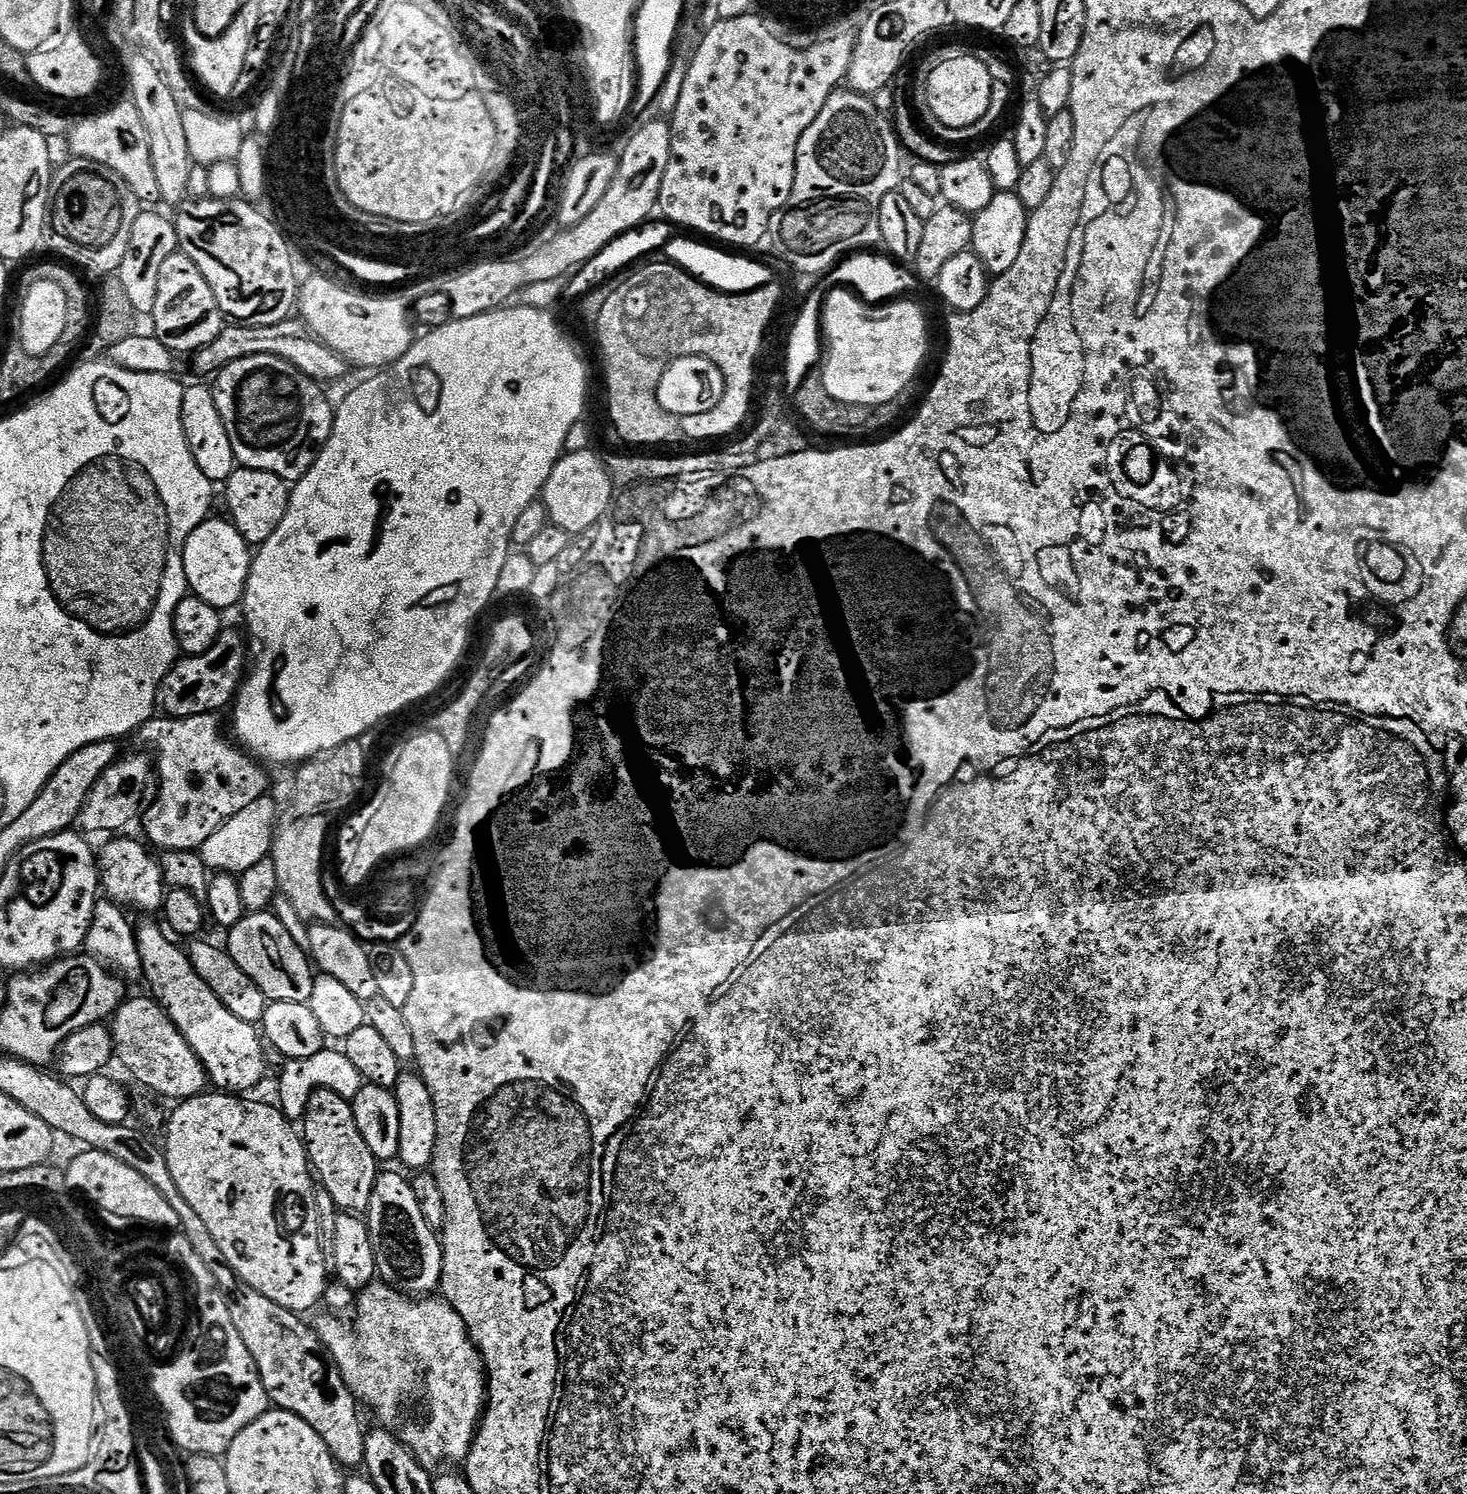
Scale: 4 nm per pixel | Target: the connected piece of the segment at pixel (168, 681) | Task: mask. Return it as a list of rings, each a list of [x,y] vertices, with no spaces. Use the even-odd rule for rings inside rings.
[[[221,631],[220,637],[216,639],[214,646],[210,646],[210,650],[197,656],[177,659],[161,682],[155,707],[165,717],[174,720],[194,718],[198,714],[223,713],[223,708],[227,709],[235,701],[236,693],[246,679],[246,669],[250,664],[245,637],[241,633],[240,636],[236,632]]]

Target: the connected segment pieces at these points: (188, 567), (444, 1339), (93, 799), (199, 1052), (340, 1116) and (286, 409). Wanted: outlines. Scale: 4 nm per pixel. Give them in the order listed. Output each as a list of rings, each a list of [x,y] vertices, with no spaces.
[[[231,519],[201,522],[184,543],[184,573],[188,579],[191,595],[202,602],[221,610],[227,610],[241,603],[252,569],[253,549]]]
[[[383,1282],[369,1284],[356,1300],[354,1334],[334,1341],[332,1356],[344,1368],[357,1368],[363,1403],[382,1414],[390,1414],[391,1422],[399,1427],[396,1427],[397,1435],[420,1462],[431,1467],[461,1465],[479,1431],[487,1399],[487,1377],[482,1356],[474,1347],[461,1316],[442,1298],[434,1299],[432,1296],[411,1298]]]
[[[144,756],[121,757],[103,772],[102,778],[92,788],[84,804],[84,811],[81,812],[81,826],[90,832],[118,834],[125,831],[122,829],[140,817],[143,819],[155,803],[153,778],[154,766],[149,757],[148,759]]]
[[[152,924],[148,928],[150,934],[146,934],[144,927],[135,927],[136,943],[140,946],[140,967],[143,977],[148,978],[148,984],[152,987],[151,995],[168,1012],[170,1023],[185,1036],[186,1042],[200,1059],[207,1079],[217,1089],[229,1094],[251,1093],[248,1092],[251,1088],[263,1082],[264,1071],[268,1068],[264,1061],[266,1044],[257,1025],[234,1016],[195,972],[189,953],[168,940],[169,933],[161,928]]]
[[[318,1089],[308,1099],[302,1126],[304,1144],[308,1147],[308,1161],[312,1164],[319,1187],[328,1191],[329,1198],[337,1204],[340,1212],[367,1213],[376,1189],[378,1161],[370,1152],[366,1138],[358,1132],[351,1099],[340,1097],[328,1089]]]
[[[254,354],[250,358],[242,358],[238,362],[232,362],[227,367],[220,370],[218,374],[218,383],[224,388],[224,407],[221,409],[224,418],[224,425],[230,434],[230,442],[232,448],[236,450],[236,462],[241,468],[249,468],[250,470],[266,470],[270,474],[278,474],[278,478],[289,482],[300,482],[304,479],[306,473],[313,471],[321,463],[322,457],[325,455],[328,440],[333,439],[332,425],[334,423],[334,404],[324,397],[324,392],[317,381],[312,380],[306,374],[302,374],[290,362],[286,362],[277,356],[270,354]]]

